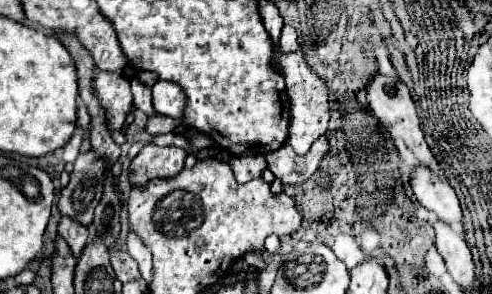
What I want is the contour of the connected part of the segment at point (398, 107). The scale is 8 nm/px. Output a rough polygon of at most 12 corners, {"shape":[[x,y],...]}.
{"shape":[[377,74],[367,102],[419,164],[431,154],[407,86]]}

